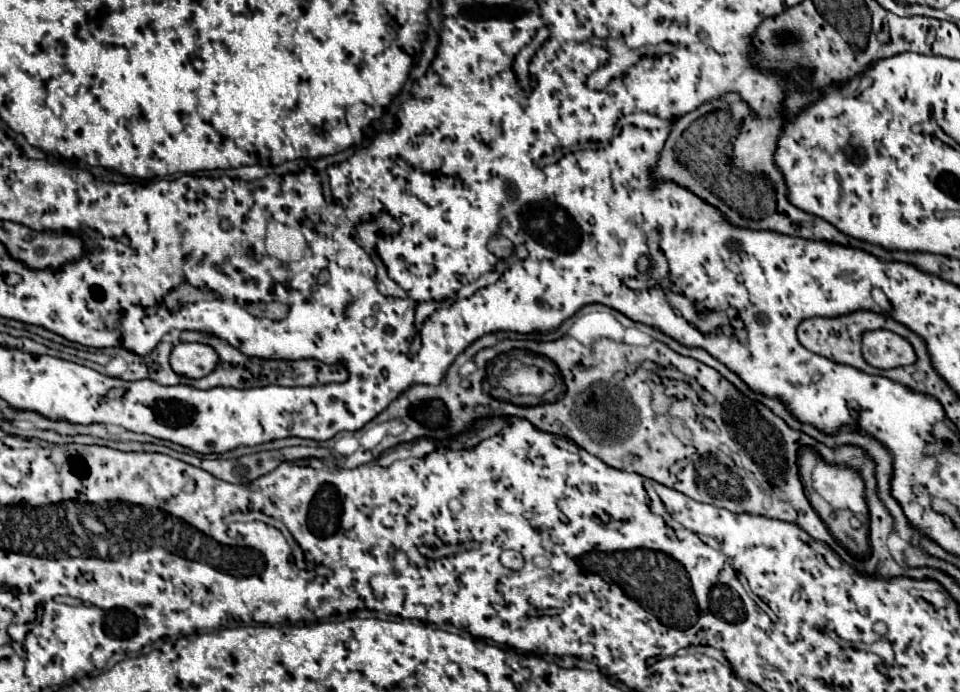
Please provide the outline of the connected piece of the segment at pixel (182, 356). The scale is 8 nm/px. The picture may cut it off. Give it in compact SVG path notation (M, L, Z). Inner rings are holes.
M179 342L171 352L171 368L187 378L203 378L215 370L219 356L207 344Z

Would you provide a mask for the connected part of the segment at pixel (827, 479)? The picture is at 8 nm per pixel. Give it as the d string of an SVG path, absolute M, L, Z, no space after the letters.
M817 458L813 486L831 506L845 508L857 514L867 514L867 504L863 498L863 482L855 470L837 468Z

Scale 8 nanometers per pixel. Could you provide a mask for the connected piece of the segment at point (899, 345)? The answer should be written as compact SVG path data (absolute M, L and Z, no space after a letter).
M873 330L863 334L863 358L879 370L909 366L915 362L915 352L907 340L889 332Z

